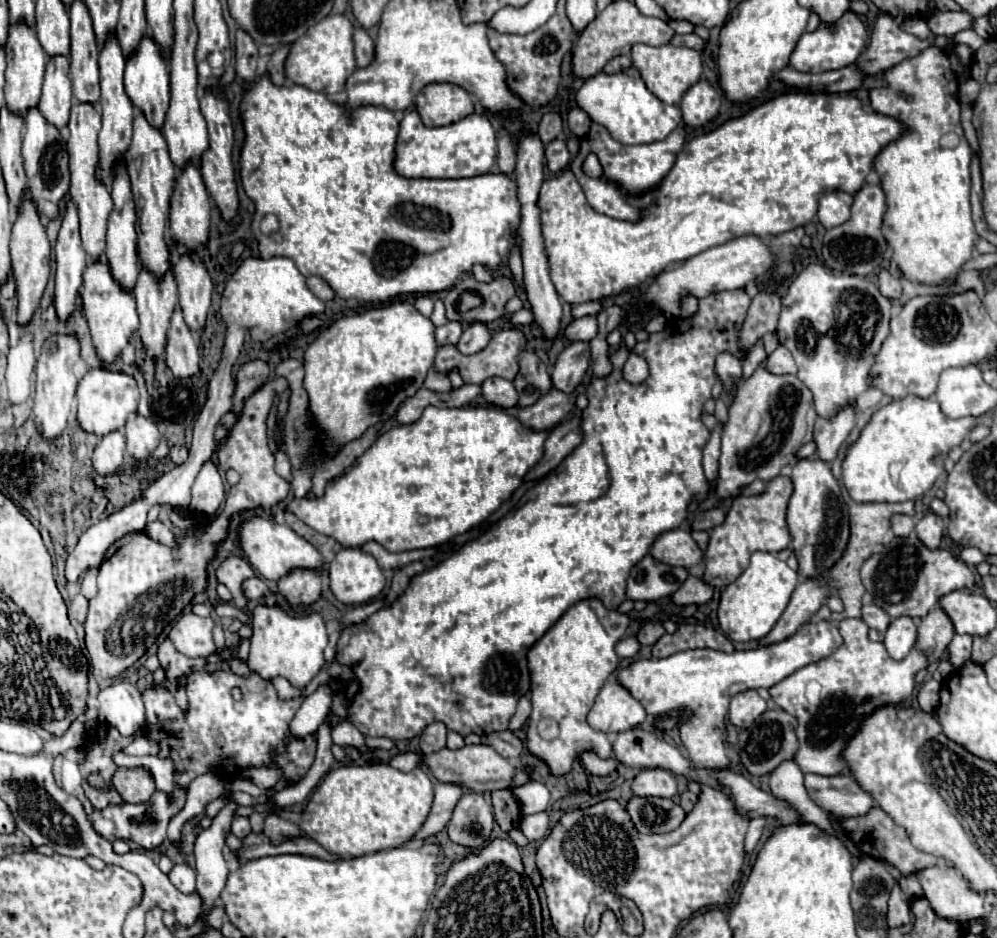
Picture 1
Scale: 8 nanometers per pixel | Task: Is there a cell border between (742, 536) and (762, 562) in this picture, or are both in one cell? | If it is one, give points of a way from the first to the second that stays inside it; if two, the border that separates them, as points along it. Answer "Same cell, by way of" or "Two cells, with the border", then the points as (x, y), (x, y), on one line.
Two cells, with the border (721, 591), (744, 573), (749, 565), (750, 557), (756, 551), (777, 554)

